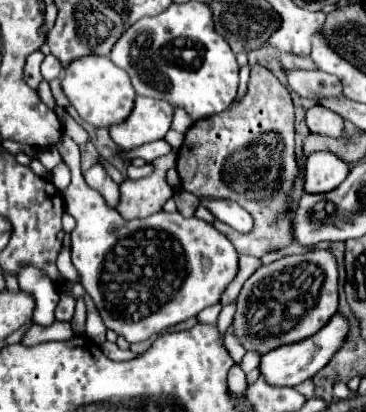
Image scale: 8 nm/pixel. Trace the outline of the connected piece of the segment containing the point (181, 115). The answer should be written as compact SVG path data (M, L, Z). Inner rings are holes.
M178 108L178 110L174 112L174 122L172 122L172 130L176 130L176 132L182 132L182 134L184 134L184 132L186 132L186 130L188 130L188 128L192 126L192 118L188 118L186 114L188 114L188 112L186 112L184 108L182 108L182 110Z

